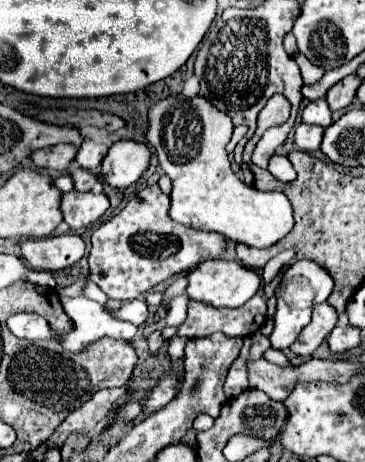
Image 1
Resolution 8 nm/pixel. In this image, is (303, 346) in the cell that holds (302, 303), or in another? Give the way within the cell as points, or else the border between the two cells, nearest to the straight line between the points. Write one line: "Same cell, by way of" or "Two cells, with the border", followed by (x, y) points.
Two cells, with the border (290, 348), (291, 344), (295, 342), (297, 336), (301, 333), (301, 330), (311, 322), (314, 307), (317, 304), (328, 301)

